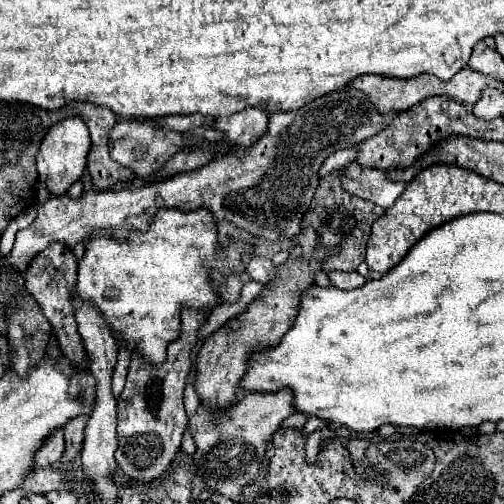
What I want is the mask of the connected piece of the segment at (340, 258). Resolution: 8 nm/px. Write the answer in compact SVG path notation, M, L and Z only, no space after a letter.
M373 205L373 209L357 211L357 227L343 237L339 255L329 255L323 259L323 271L357 271L359 263L365 259L365 247L371 233L371 225L375 219L379 219L385 213L383 207Z

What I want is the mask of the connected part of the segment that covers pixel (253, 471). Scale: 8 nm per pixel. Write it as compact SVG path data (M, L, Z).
M289 389L277 393L245 393L235 405L231 405L229 413L223 411L217 415L213 411L197 411L189 417L189 431L197 445L193 463L205 487L237 501L243 489L255 483L273 433L279 429L283 419L295 413L291 399L293 395Z

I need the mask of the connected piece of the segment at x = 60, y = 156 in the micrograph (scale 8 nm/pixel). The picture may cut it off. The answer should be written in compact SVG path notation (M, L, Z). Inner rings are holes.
M65 119L57 123L57 127L49 129L49 135L45 135L39 155L37 155L37 171L39 171L39 181L45 183L47 191L51 195L65 195L67 189L79 181L79 177L85 171L87 155L91 148L91 137L83 119Z

